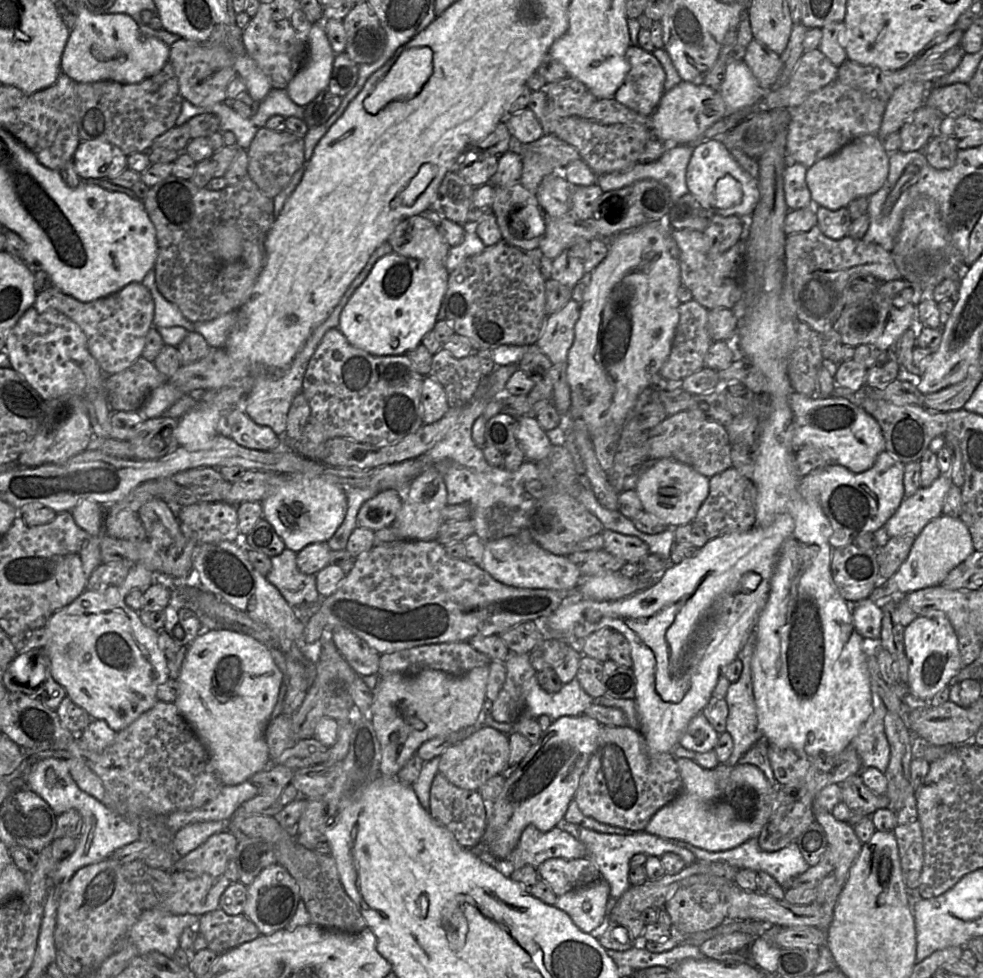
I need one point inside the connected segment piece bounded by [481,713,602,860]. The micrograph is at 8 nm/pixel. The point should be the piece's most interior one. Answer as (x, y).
(538, 792)

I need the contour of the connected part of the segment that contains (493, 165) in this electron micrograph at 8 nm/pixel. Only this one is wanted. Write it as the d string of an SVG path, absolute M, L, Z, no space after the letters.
M478 151L464 158L464 166L457 174L472 187L486 185L497 170L498 157Z

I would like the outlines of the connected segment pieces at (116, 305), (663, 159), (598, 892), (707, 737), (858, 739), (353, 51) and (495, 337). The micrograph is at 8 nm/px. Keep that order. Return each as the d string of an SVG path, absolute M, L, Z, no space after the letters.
M142 282L131 283L91 302L81 302L52 286L37 294L34 307L39 312L59 312L74 321L85 334L89 352L104 375L114 375L132 366L142 356L146 335L154 327L155 304Z
M688 145L668 146L656 161L636 164L620 172L597 177L597 184L603 193L618 190L637 181L653 179L665 185L670 192L671 203L688 194L686 171L694 148Z
M600 878L557 897L554 906L564 911L581 931L595 933L606 924L609 897L610 886Z
M700 712L689 722L679 740L679 744L687 750L705 753L714 750L718 738L719 734Z
M873 702L874 712L860 728L849 747L858 754L863 768L874 767L885 773L890 759L890 746L885 734L884 703Z
M367 1L350 10L342 20L346 32L344 52L356 64L377 61L386 46L386 33Z
M501 240L468 258L449 274L442 301L446 305L445 321L451 324L457 334L467 337L475 351L493 350L501 345L535 345L548 317L545 309L546 280L542 267L532 254Z

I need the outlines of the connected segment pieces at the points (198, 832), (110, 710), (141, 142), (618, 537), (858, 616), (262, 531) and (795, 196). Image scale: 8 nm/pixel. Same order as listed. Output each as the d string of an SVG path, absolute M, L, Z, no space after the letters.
M226 821L198 822L185 826L174 835L174 846L183 857L204 843L210 836L226 830Z
M137 563L132 566L129 574L121 584L116 586L109 586L105 589L96 591L84 590L75 600L55 612L44 626L48 632L48 642L43 648L48 656L51 675L54 680L66 690L67 695L76 705L85 709L89 713L92 719L104 720L115 732L119 732L125 729L142 713L151 709L158 702L157 689L159 685L165 683L169 679L168 660L159 647L159 632L145 626L141 622L139 613L128 607L125 603L125 597L132 589L144 590L156 579L158 579L158 576L154 571L150 570L143 563Z
M169 61L157 74L138 83L75 82L75 92L80 140L109 142L119 147L127 156L149 151L157 137L173 128L183 101L177 76Z
M604 529L601 532L604 540L603 550L624 559L626 562L640 563L650 552L649 546L640 538L624 535Z
M865 599L851 605L853 624L864 638L879 644L883 612L881 607L871 599Z
M265 518L258 520L250 532L241 537L247 548L262 553L270 559L286 549L282 538Z
M789 162L784 172L784 192L790 210L809 206L811 193L806 183L807 167L800 163Z

